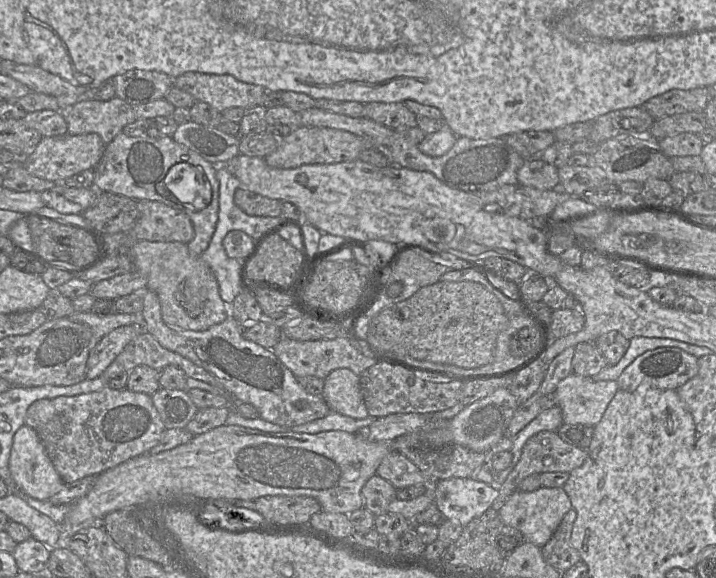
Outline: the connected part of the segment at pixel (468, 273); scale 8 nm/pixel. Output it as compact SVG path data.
M468 267L460 270L449 270L441 276L440 280L453 282L474 281L482 284L501 302L507 316L507 322L505 328L497 337L495 354L493 360L489 364L472 369L465 369L453 365L444 365L444 370L425 369L425 372L435 372L439 376L447 378L502 376L515 370L530 354L534 353L538 349L540 345L540 334L538 328L535 326L533 321L522 312L517 299L511 299L504 295L499 289L492 285L487 277Z

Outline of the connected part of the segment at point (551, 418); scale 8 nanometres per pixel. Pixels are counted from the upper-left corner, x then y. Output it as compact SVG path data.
M554 406L550 409L540 411L540 413L528 425L520 430L512 438L512 461L510 465L494 477L496 481L495 489L500 489L508 474L518 463L521 457L522 449L529 438L541 431L557 431L562 424L562 410L559 406Z

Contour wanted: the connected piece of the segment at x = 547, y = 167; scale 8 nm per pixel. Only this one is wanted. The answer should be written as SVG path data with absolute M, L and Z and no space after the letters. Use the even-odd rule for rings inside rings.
M540 157L526 160L517 172L517 181L523 186L551 190L559 183L558 168Z

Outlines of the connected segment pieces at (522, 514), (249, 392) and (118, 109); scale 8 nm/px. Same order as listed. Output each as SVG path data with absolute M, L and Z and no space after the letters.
M543 487L524 492L515 490L499 508L498 512L503 524L518 529L524 541L542 548L552 537L564 515L572 508L571 501L563 487Z
M145 289L143 295L143 330L156 338L162 347L175 352L203 368L240 403L253 405L260 418L280 426L296 426L323 418L330 412L322 395L305 391L293 373L271 349L242 336L241 324L234 317L203 331L181 330L167 325L161 315L157 294Z
M117 96L106 101L79 101L71 108L65 109L65 118L68 125L68 133L70 135L97 133L106 145L122 132L126 125L137 120L135 107Z

